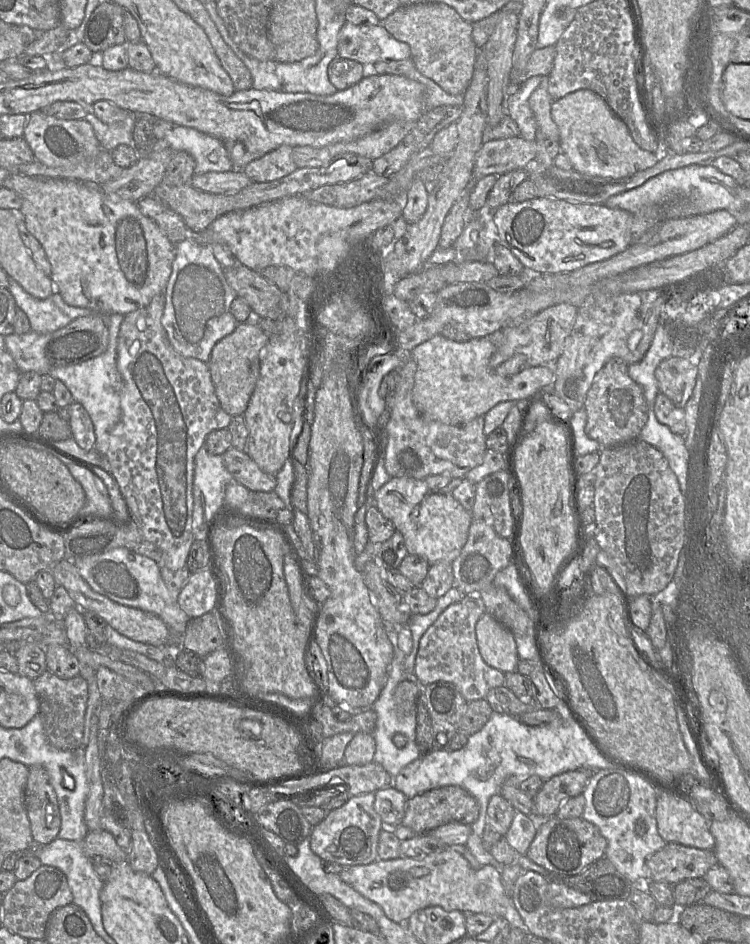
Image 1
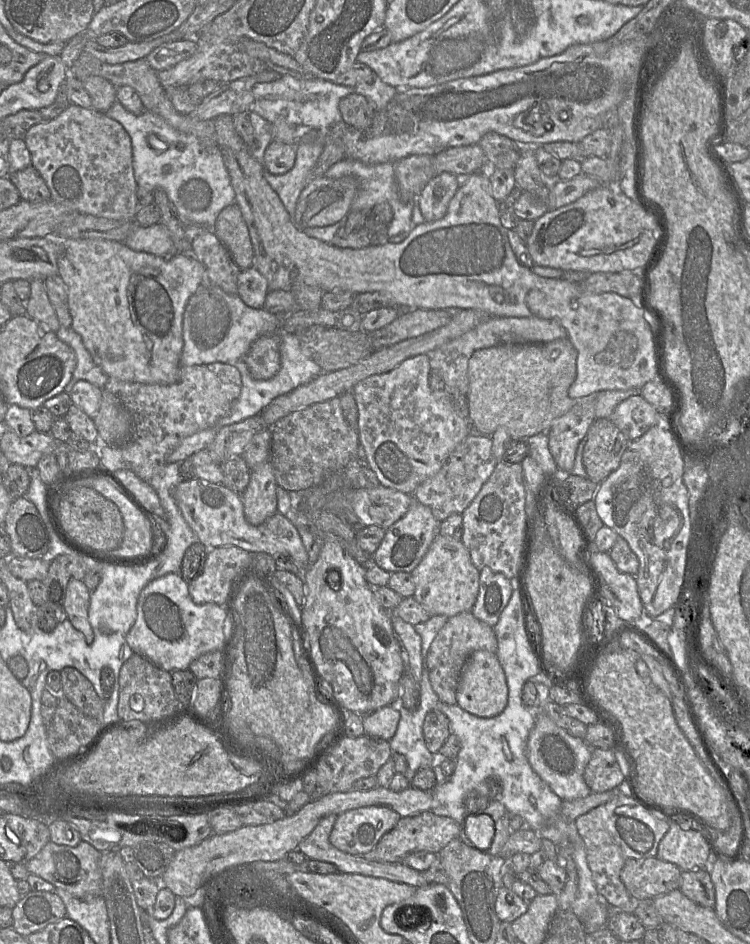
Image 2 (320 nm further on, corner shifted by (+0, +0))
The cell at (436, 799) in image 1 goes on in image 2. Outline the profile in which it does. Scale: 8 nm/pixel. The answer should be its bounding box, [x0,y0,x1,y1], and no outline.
[376,811,460,863]

